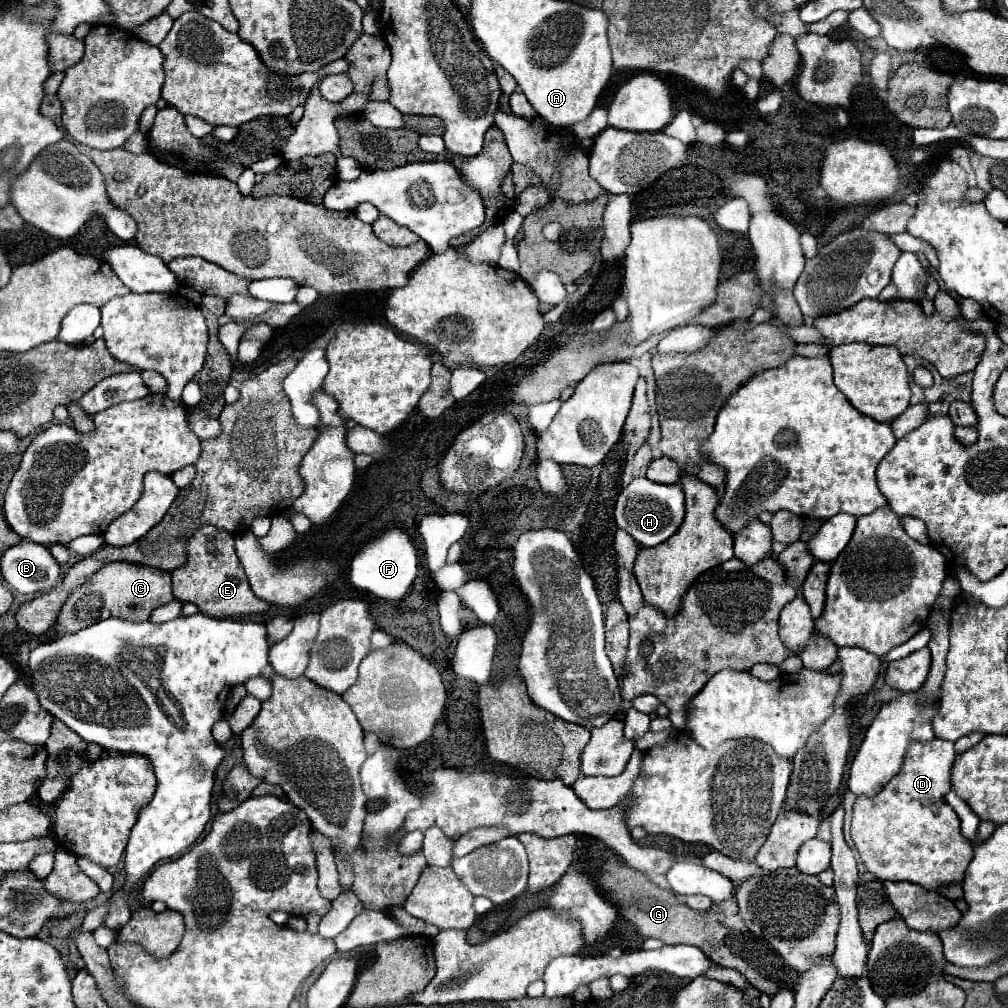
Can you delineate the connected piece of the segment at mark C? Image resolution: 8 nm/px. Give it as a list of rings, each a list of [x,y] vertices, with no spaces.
[[[124,561],[106,563],[94,575],[90,575],[86,583],[80,585],[80,589],[76,589],[66,599],[52,629],[56,637],[62,637],[62,635],[76,633],[84,627],[90,627],[92,623],[98,623],[100,619],[108,619],[108,617],[118,617],[118,619],[140,623],[140,621],[146,621],[156,607],[170,603],[172,599],[174,595],[172,595],[170,573],[164,573],[152,567],[138,567]]]

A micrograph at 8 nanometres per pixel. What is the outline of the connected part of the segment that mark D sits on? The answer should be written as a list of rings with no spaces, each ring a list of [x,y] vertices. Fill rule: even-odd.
[[[938,738],[927,743],[912,741],[900,773],[878,795],[856,799],[852,841],[866,869],[880,881],[912,881],[928,891],[962,883],[974,847],[962,837],[958,815],[946,803],[955,757],[953,742]]]

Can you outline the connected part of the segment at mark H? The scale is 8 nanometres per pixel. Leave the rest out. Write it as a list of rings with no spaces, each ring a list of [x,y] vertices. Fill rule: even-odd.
[[[644,477],[634,479],[620,493],[614,517],[616,517],[618,527],[626,529],[640,545],[656,547],[658,543],[664,543],[668,537],[672,537],[678,531],[678,527],[682,525],[682,521],[684,521],[684,491],[678,483],[660,485],[660,483],[652,483]]]

